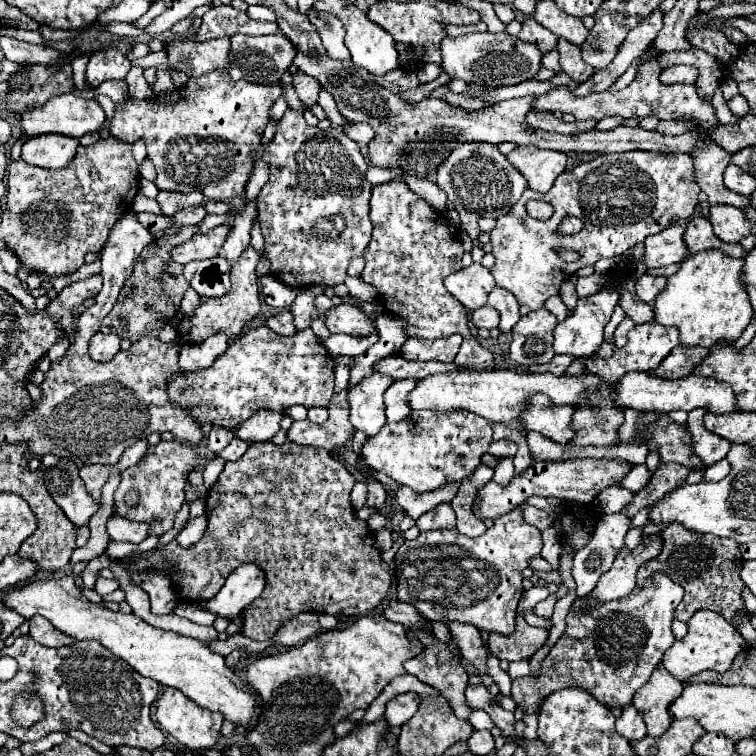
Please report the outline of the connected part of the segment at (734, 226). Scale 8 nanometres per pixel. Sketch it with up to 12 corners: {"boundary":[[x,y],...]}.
{"boundary":[[729,205],[709,207],[715,235],[739,243],[751,233],[745,213]]}

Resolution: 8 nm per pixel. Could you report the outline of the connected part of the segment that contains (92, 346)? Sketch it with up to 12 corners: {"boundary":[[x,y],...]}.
{"boundary":[[95,333],[89,343],[93,361],[111,361],[121,339]]}

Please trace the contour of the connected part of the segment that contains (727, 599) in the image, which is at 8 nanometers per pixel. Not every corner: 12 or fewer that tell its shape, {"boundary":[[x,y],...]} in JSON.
{"boundary":[[681,525],[661,533],[663,551],[637,571],[685,589],[675,609],[727,621],[745,607],[743,559],[733,539]]}

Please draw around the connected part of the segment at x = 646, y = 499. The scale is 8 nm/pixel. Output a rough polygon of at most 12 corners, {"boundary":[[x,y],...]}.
{"boundary":[[659,463],[647,489],[623,513],[657,503],[687,477],[683,465]]}

